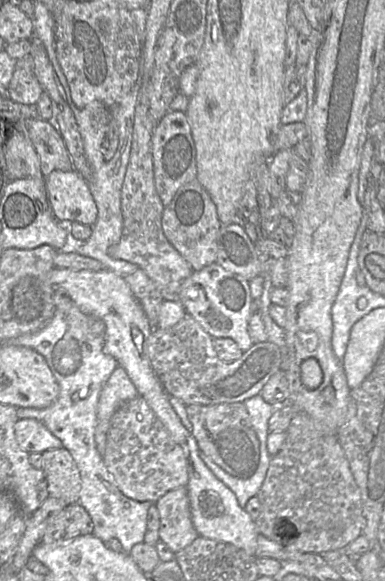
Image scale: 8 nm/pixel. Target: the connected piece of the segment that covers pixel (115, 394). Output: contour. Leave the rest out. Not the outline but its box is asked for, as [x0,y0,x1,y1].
[95,366,138,459]

